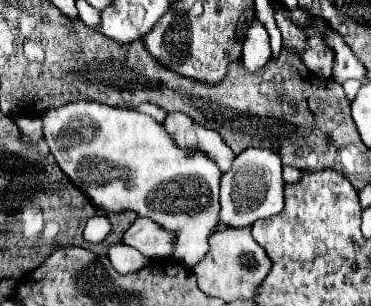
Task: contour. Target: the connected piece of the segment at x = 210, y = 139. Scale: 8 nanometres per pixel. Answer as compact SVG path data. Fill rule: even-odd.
M167 114L163 126L167 134L173 138L173 142L181 146L181 150L201 150L219 166L221 172L227 172L231 168L235 152L215 130L195 124L185 114Z

